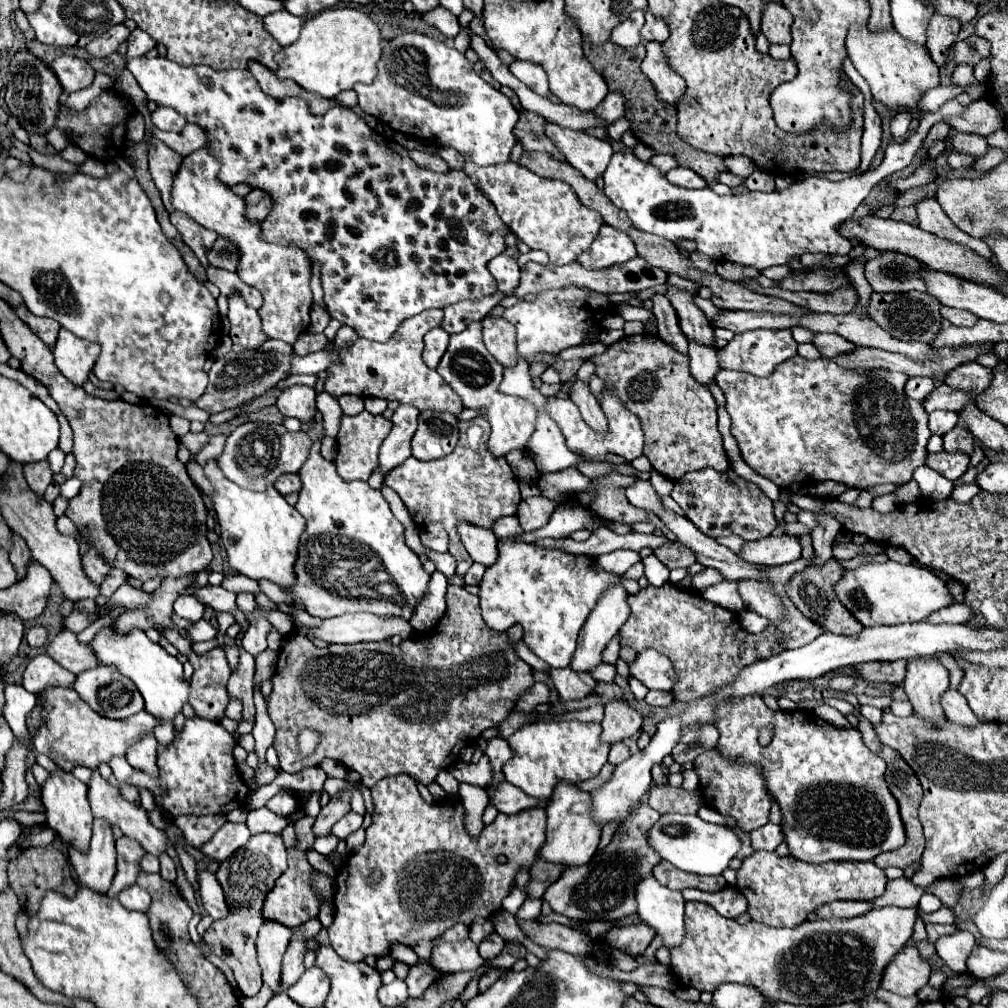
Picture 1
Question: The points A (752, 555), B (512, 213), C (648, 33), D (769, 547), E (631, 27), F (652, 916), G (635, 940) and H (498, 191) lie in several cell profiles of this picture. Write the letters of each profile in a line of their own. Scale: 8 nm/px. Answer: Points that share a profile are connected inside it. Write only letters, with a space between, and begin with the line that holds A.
A D
B H
C
E
F
G

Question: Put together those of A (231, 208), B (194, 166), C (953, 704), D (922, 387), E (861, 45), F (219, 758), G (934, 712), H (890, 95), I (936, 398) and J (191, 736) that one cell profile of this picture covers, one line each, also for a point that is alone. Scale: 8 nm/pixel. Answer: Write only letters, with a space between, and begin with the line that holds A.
A B
C
D
E H
F J
G
I

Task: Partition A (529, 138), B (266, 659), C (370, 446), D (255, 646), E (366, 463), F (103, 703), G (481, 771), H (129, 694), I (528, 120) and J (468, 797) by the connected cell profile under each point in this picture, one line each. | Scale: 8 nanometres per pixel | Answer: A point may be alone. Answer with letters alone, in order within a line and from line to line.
A I
B
C E
D
F H
G
J

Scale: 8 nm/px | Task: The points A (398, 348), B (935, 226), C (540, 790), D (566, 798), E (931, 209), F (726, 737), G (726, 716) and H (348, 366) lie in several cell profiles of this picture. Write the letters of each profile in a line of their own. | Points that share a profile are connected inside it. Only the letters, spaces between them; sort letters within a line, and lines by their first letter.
A H
B E
C
D
F G

